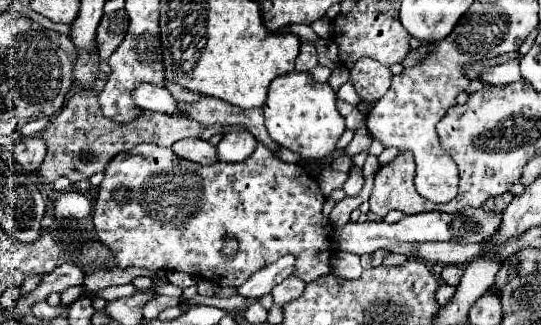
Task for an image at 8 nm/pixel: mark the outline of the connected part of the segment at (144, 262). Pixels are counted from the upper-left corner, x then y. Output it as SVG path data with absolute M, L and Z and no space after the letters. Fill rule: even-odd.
M257 142L255 152L243 162L215 162L207 166L179 158L171 148L139 144L127 154L117 154L103 174L105 178L99 186L93 222L99 240L111 250L119 268L141 266L147 270L179 270L211 280L217 286L233 288L239 288L259 268L273 264L285 254L297 256L295 276L305 282L331 272L329 236L333 228L321 218L325 196L321 194L317 180L305 174L299 164L281 162L267 146L263 146L263 142ZM121 188L127 188L129 192L129 200L123 204L113 198ZM227 234L239 240L239 250L233 262L223 262L219 254L221 240Z

